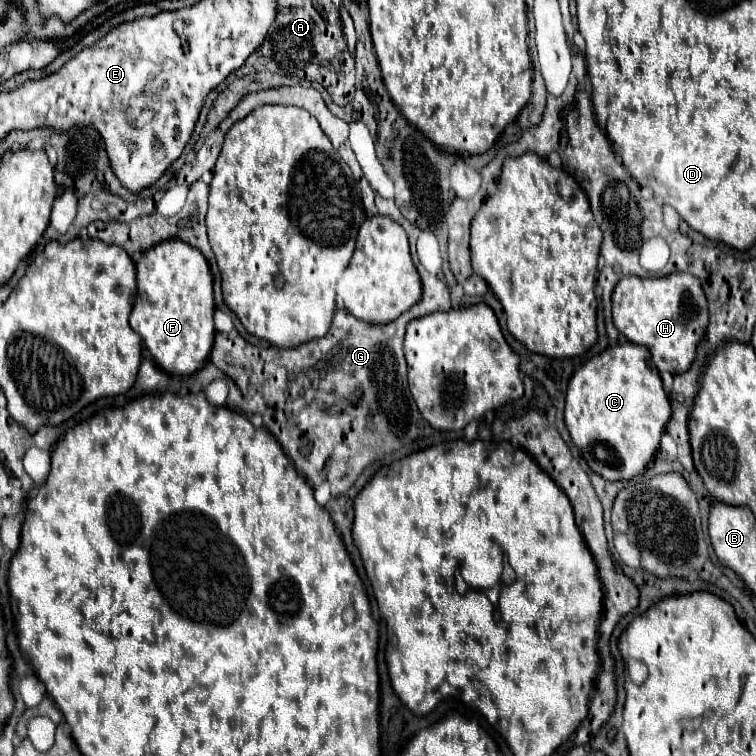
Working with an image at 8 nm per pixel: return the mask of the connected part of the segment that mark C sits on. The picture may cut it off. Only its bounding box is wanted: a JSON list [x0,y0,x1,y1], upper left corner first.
[564,342,670,480]

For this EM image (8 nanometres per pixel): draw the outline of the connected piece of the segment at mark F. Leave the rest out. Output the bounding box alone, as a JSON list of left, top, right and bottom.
[130,240,214,376]

